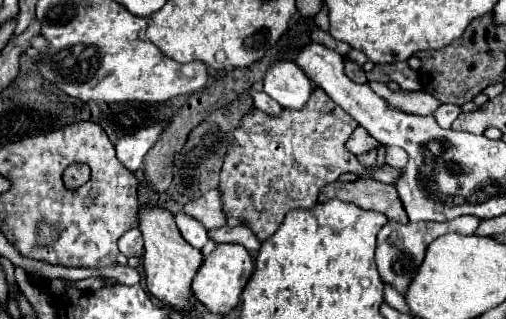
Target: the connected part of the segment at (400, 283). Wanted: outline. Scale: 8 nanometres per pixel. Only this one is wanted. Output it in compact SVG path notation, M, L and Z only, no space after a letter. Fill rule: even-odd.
M458 217L456 221L442 221L442 223L436 223L436 221L418 221L418 223L406 223L406 225L400 225L400 223L394 223L394 221L388 221L380 233L378 233L378 247L376 247L376 265L378 265L378 273L382 277L382 281L386 285L392 285L400 295L404 295L408 291L408 285L412 283L412 277L416 277L416 269L420 269L422 261L424 261L424 253L428 249L428 245L444 235L444 233L474 233L476 231L476 225L480 225L482 219L478 217Z

